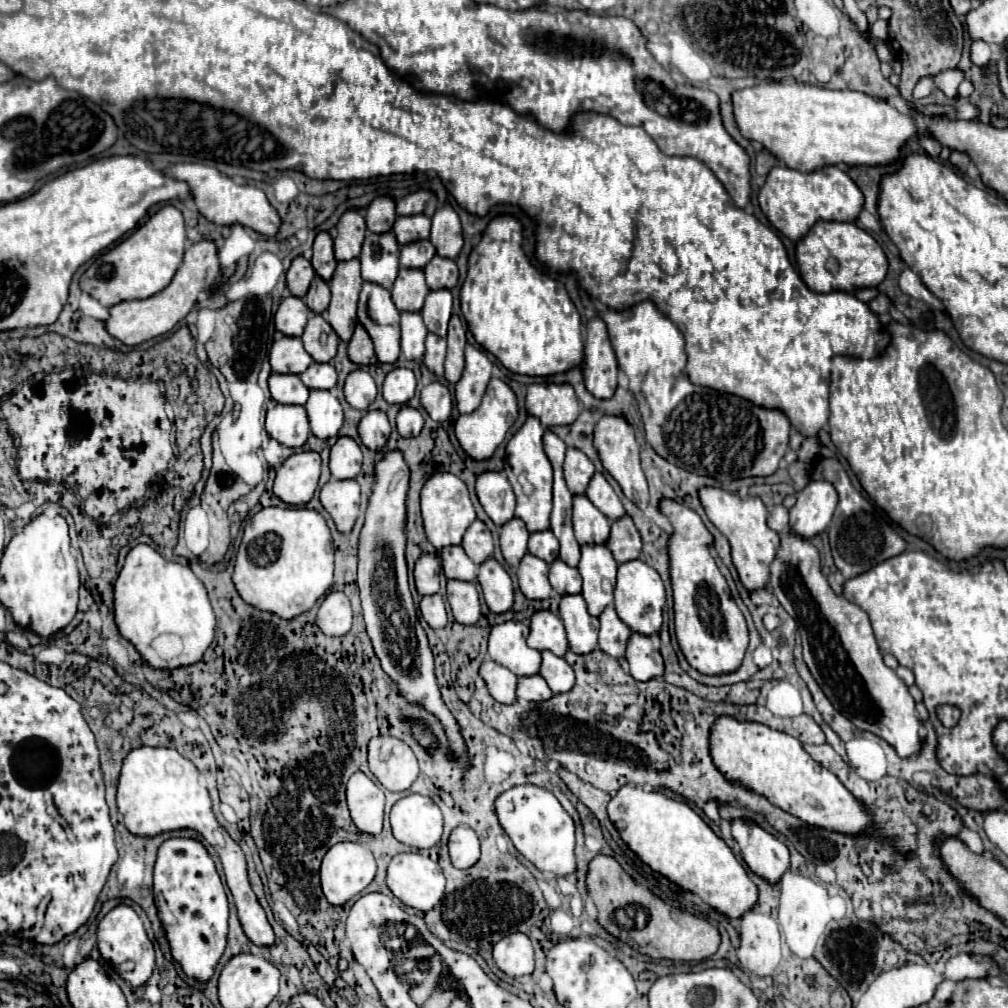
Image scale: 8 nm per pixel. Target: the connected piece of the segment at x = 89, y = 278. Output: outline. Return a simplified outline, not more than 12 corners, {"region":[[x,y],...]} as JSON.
{"region":[[166,204],[99,255],[79,285],[105,307],[147,299],[183,261]]}

